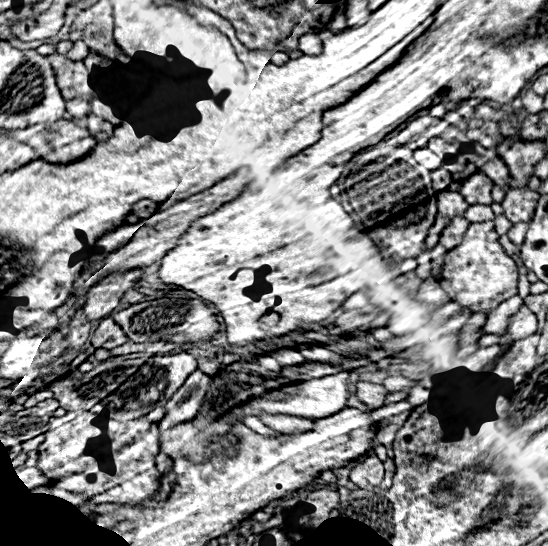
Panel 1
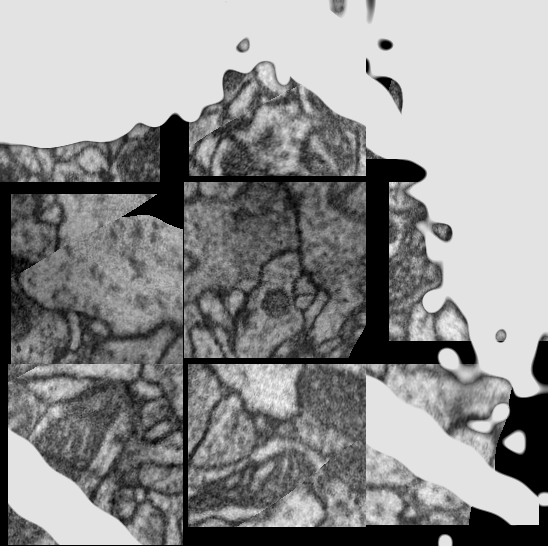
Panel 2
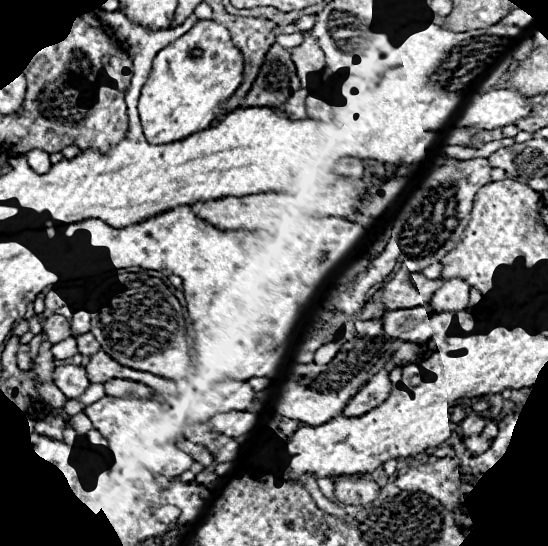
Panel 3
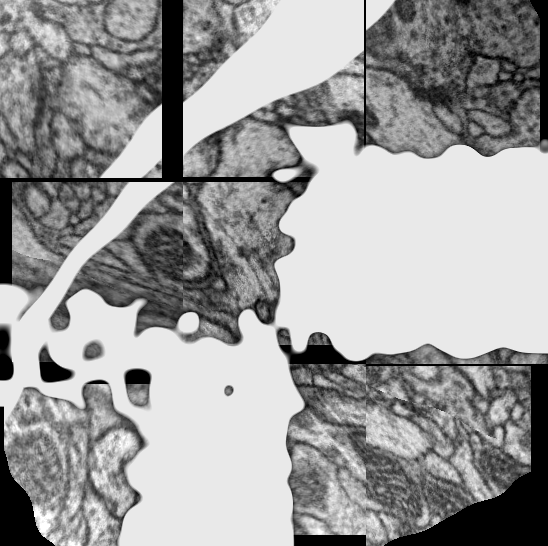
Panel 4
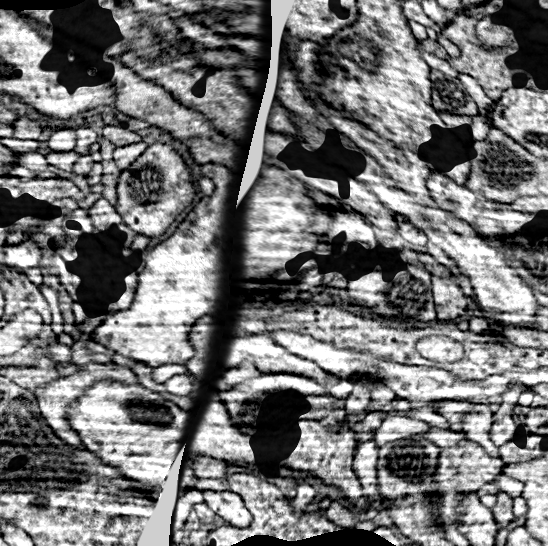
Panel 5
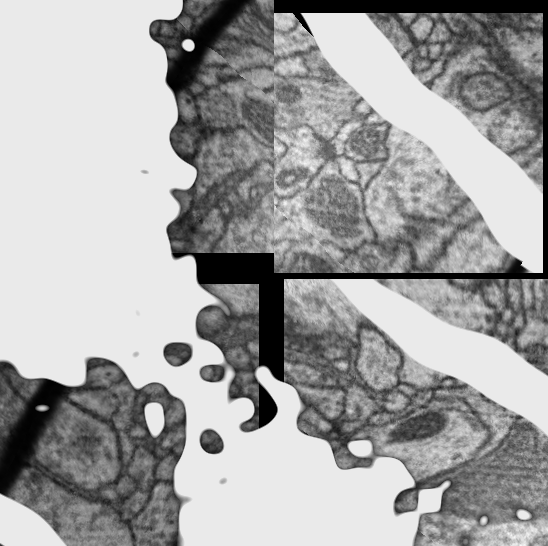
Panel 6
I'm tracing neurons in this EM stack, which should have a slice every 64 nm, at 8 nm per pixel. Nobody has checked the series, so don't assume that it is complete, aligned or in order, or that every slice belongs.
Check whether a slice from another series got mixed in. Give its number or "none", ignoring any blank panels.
2

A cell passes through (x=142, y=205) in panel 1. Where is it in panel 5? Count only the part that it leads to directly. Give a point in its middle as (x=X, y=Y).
(x=415, y=236)

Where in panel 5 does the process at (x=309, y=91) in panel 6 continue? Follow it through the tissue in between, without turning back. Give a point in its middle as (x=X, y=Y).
(x=492, y=70)

